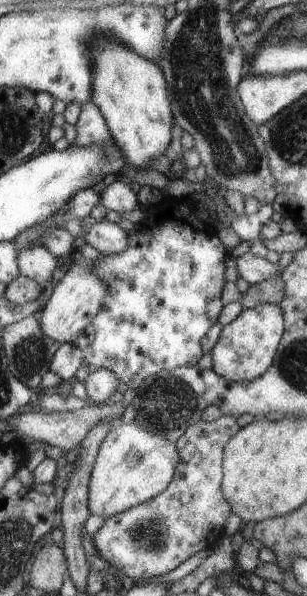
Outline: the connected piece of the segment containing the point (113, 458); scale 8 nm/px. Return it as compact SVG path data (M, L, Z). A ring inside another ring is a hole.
M136 420L115 424L101 441L94 458L87 486L89 514L106 519L153 498L171 482L178 460L176 444L161 433L137 424Z

